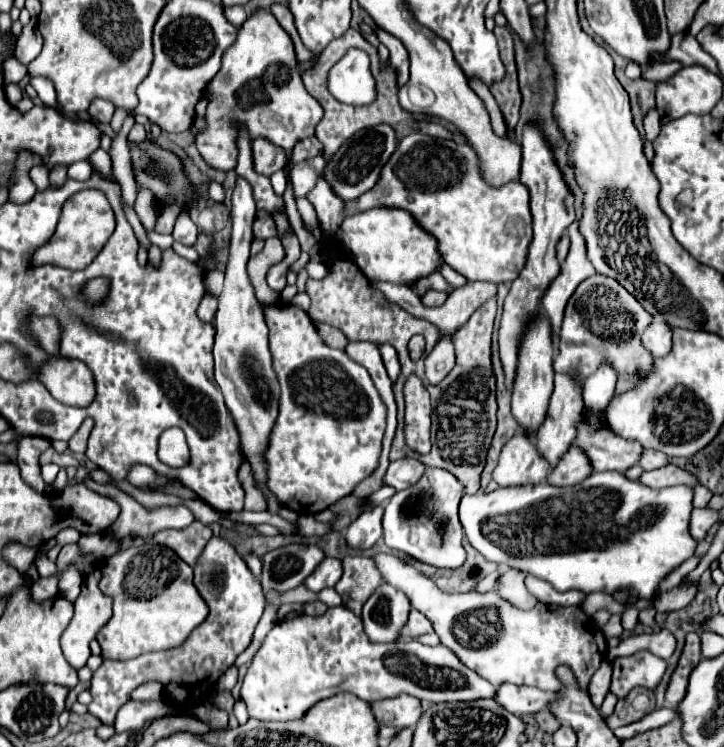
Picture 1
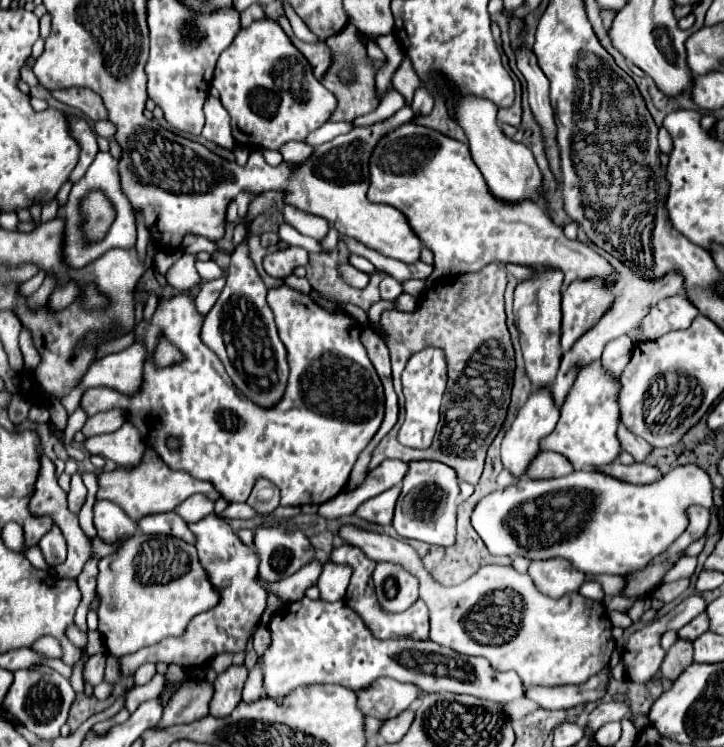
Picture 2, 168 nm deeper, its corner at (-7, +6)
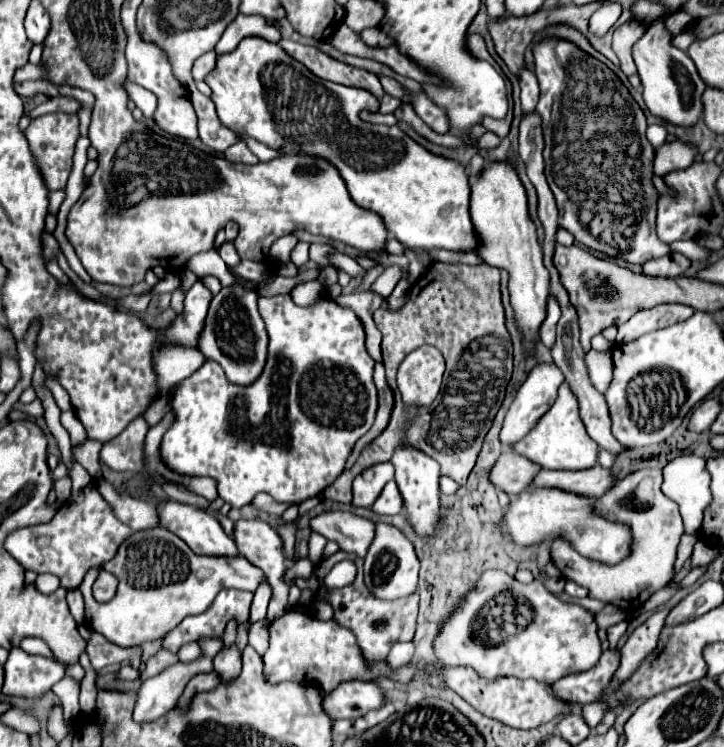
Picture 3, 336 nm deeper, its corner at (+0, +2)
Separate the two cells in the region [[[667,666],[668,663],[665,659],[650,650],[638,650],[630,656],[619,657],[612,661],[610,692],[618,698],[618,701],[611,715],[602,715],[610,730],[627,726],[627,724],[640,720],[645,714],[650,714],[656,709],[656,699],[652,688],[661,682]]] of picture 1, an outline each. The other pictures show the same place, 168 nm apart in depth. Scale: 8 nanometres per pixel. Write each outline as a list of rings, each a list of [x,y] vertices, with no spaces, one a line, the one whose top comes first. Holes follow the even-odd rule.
[[[638,650],[630,656],[619,657],[612,661],[610,692],[623,699],[634,688],[652,690],[661,682],[668,663],[650,650]]]
[[[637,687],[625,698],[618,699],[611,715],[602,715],[602,718],[610,730],[615,730],[615,728],[640,720],[645,714],[650,714],[655,709],[656,699],[652,690]]]

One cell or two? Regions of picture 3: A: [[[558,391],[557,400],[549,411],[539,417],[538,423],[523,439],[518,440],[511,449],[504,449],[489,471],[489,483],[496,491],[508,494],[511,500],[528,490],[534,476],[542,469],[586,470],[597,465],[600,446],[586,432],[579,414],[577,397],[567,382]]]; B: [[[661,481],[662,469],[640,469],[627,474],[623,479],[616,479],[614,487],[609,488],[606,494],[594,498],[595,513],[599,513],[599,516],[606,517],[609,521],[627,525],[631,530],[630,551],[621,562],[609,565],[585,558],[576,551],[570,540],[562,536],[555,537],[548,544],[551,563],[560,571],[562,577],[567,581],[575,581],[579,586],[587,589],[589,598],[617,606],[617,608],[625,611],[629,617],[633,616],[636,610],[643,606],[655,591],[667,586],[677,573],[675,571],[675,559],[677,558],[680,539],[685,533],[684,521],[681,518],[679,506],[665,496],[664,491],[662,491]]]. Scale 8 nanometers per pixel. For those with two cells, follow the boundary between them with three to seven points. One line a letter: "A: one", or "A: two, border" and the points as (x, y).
A: two, border (511, 449), (527, 459), (542, 468)
B: one

